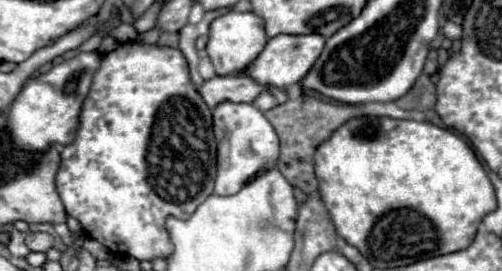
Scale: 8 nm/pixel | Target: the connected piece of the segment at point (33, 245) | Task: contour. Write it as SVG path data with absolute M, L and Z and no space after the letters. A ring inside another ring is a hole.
M26 233L26 247L30 251L48 251L52 247L52 237L48 233Z

